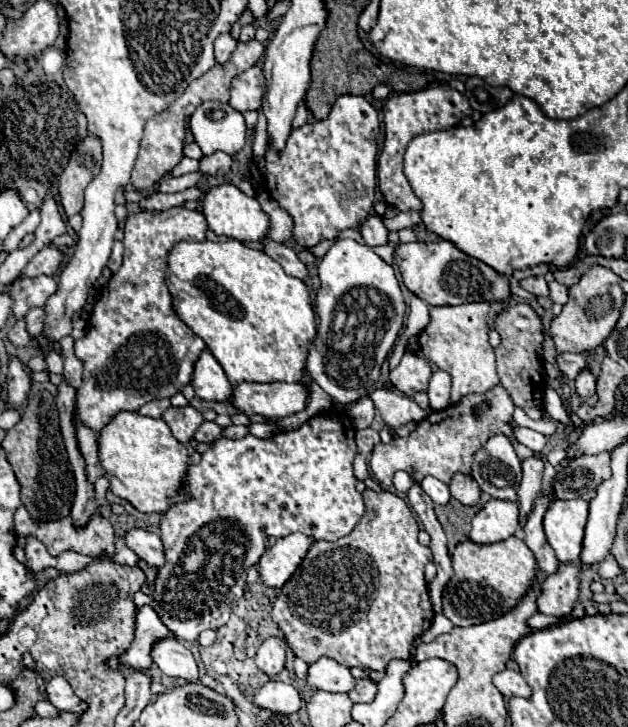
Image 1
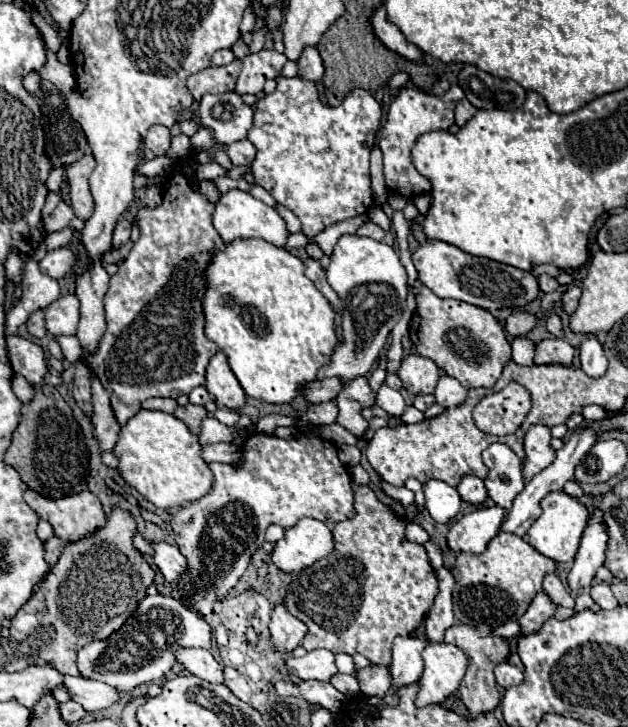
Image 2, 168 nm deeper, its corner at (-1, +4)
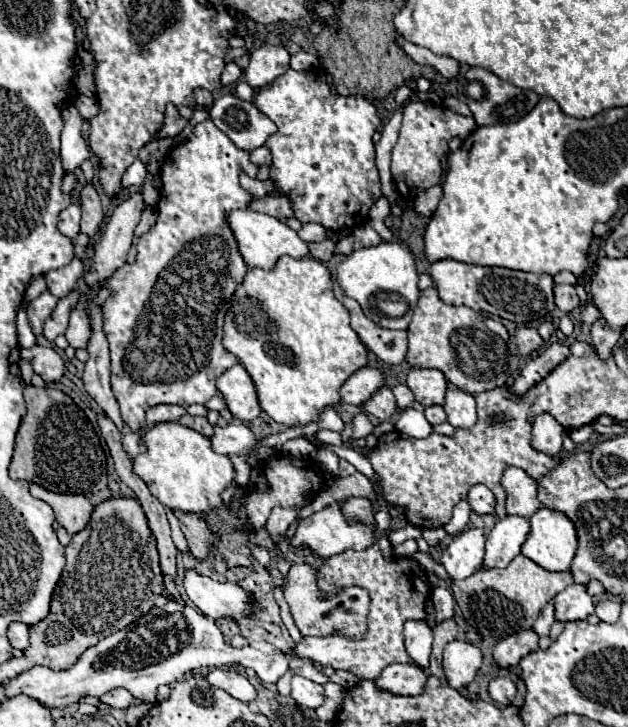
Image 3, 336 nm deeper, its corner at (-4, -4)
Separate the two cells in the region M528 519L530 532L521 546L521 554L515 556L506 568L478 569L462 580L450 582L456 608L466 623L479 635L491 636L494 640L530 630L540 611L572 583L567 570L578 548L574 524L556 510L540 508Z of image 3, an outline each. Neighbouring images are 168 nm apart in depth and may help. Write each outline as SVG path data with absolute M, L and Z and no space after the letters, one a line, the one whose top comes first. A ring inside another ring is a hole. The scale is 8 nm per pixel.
M546 507L540 508L527 519L530 524L530 532L521 546L521 554L548 571L564 572L571 569L571 562L578 548L573 522L564 514L558 513L556 510L549 510Z
M522 554L515 556L506 568L478 569L462 580L450 582L456 608L466 623L479 635L491 636L494 640L530 630L540 611L572 583L570 572L552 572L541 568Z

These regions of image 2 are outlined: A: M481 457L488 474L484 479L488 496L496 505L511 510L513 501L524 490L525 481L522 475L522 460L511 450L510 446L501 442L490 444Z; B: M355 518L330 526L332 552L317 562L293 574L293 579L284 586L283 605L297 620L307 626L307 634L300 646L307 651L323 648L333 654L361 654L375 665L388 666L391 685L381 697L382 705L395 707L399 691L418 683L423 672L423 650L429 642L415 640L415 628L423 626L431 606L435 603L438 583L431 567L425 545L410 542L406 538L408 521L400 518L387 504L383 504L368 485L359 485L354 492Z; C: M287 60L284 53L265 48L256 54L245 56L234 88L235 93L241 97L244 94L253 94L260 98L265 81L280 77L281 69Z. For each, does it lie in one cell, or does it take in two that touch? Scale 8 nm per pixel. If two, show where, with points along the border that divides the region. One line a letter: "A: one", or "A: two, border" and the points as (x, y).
A: one
B: two, border (412, 635), (398, 635), (392, 641), (391, 658), (388, 665)
C: one

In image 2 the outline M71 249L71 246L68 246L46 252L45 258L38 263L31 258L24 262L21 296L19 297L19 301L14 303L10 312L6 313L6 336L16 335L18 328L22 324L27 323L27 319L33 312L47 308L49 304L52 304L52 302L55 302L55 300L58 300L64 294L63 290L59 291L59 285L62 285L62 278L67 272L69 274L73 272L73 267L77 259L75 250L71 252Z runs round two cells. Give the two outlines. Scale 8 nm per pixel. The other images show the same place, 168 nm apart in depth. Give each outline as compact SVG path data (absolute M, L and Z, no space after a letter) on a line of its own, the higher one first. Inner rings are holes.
M71 246L61 247L51 252L46 252L45 258L38 262L38 268L42 274L47 274L51 278L55 278L58 282L63 281L62 278L69 272L73 272L76 263L76 252L71 252Z
M31 258L26 260L23 268L21 296L10 312L6 313L6 336L16 335L18 328L27 323L33 312L47 308L64 294L63 290L59 291L61 282L42 274L35 260Z

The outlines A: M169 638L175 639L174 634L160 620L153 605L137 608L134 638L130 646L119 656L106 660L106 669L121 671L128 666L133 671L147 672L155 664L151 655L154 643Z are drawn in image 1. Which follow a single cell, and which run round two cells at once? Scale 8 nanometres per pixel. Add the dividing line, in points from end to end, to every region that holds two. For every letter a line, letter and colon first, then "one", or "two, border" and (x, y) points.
A: one

